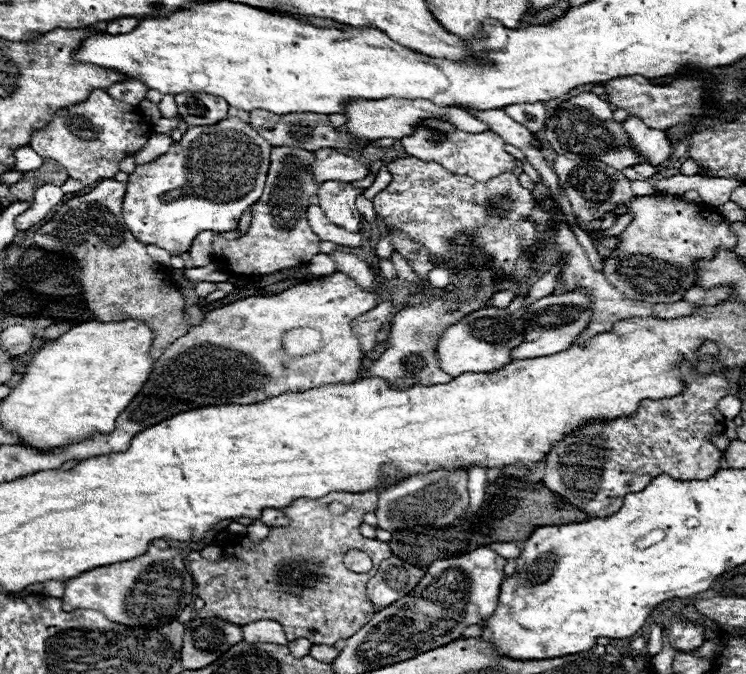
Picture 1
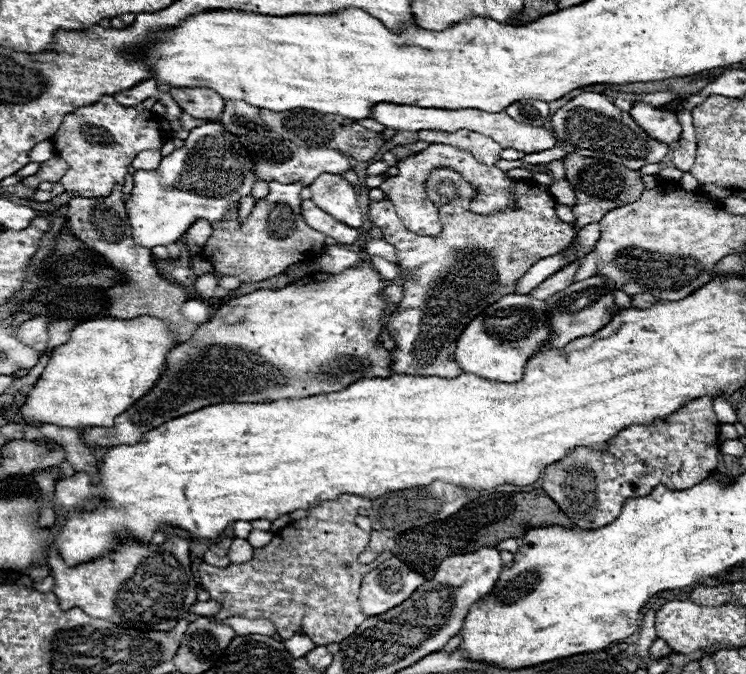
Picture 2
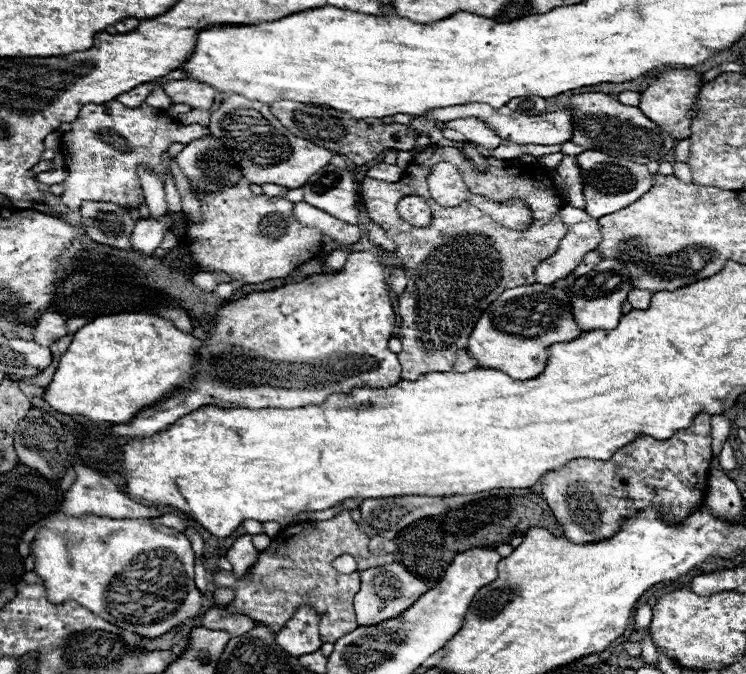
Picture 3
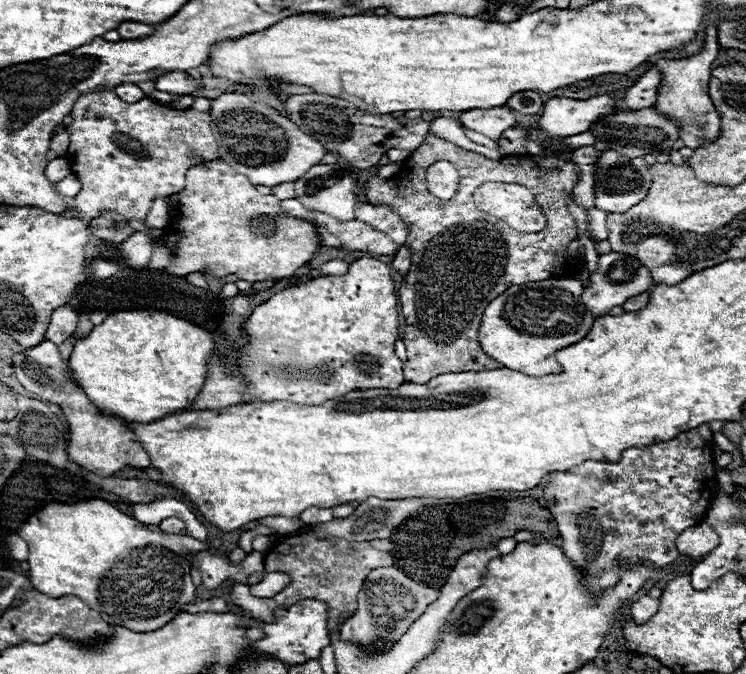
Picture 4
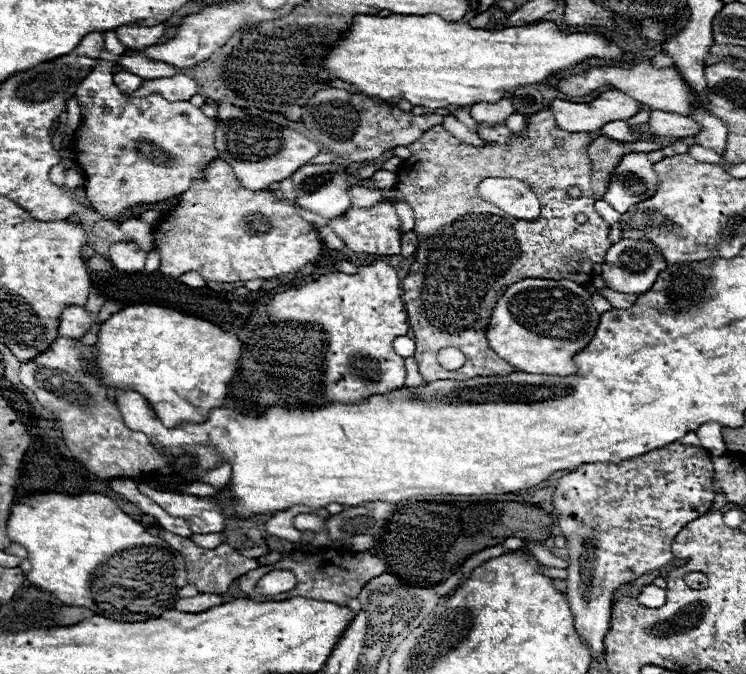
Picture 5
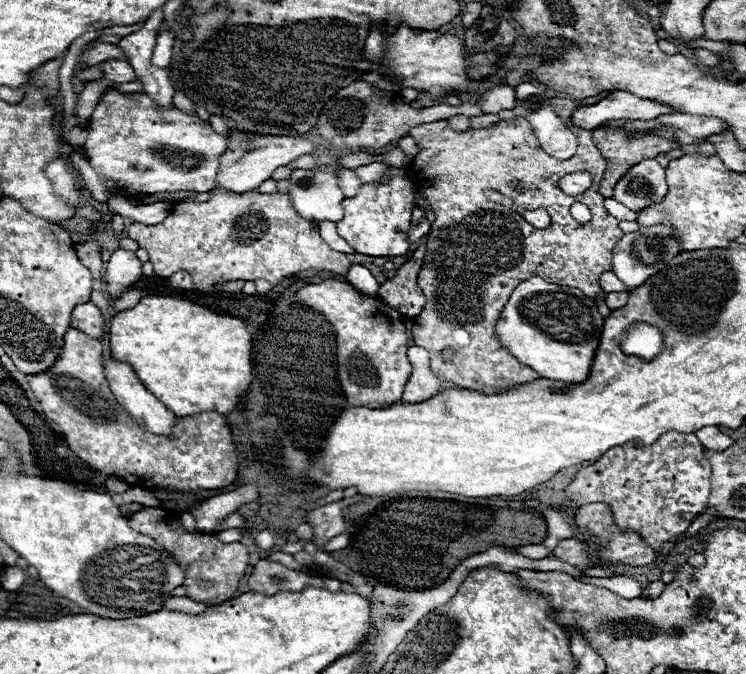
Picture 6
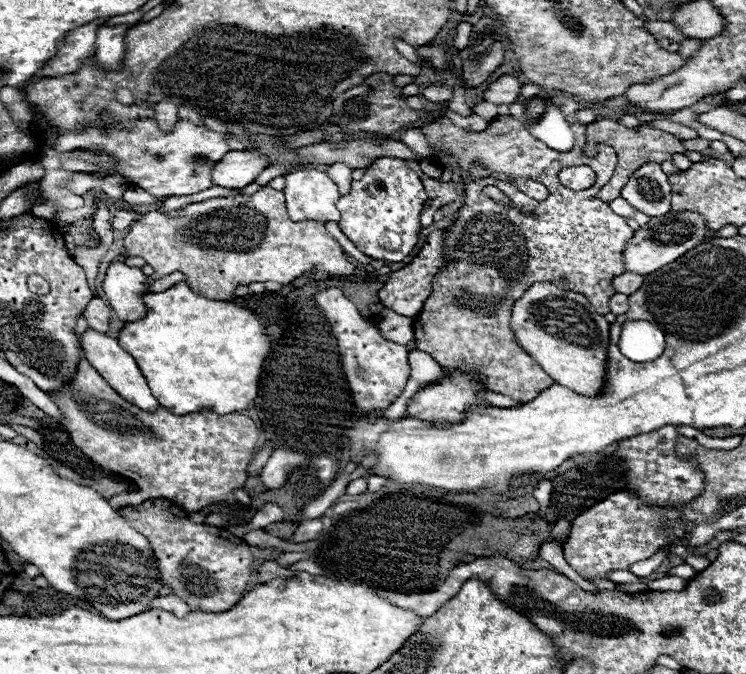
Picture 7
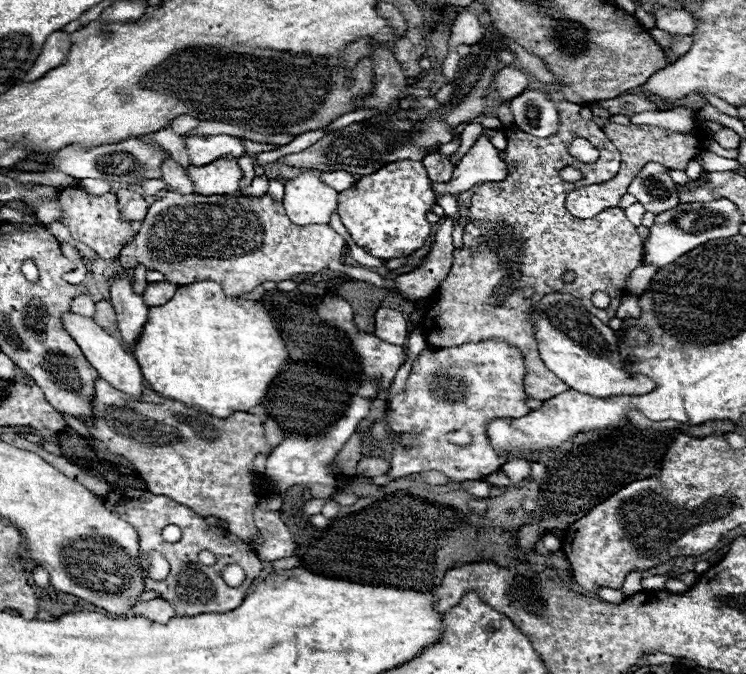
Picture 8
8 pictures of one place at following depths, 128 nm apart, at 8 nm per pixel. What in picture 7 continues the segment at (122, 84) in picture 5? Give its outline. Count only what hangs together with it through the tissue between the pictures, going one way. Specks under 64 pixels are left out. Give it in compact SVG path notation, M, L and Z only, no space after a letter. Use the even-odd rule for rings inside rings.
M130 24L120 26L100 26L96 30L96 62L100 62L108 70L118 70L122 66L124 44L122 36L130 28Z

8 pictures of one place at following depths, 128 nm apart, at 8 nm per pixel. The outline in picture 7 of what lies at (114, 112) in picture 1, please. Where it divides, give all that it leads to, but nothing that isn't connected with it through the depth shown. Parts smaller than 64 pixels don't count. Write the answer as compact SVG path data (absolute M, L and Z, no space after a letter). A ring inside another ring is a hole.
M136 120L134 128L110 128L106 134L98 128L88 128L82 134L58 136L54 142L54 150L62 152L70 144L74 144L74 148L108 148L108 152L116 156L118 176L122 176L130 186L144 188L152 196L188 196L210 188L212 166L220 162L226 152L230 152L230 146L220 132L190 122L178 122L170 134L164 134L158 128L156 120Z

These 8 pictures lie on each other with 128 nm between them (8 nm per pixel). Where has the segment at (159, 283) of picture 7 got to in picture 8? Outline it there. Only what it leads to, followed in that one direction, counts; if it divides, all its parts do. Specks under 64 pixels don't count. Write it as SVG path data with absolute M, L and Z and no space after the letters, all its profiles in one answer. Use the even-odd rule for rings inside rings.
M170 282L150 284L146 288L146 294L144 294L144 304L148 304L148 306L162 306L174 296L174 292L176 292L176 286L170 284Z

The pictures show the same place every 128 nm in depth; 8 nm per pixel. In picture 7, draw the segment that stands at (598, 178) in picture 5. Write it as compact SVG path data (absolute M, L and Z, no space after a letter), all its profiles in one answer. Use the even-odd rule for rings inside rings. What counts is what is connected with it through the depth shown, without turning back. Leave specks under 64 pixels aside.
M596 120L596 122L588 124L586 136L588 136L588 142L592 142L592 144L606 142L606 144L612 146L612 148L616 150L616 154L618 154L618 168L616 168L612 180L610 180L604 188L600 188L600 192L598 192L598 198L600 198L602 202L606 202L606 204L612 202L612 200L616 200L616 198L620 196L620 190L624 188L624 184L626 184L628 178L632 176L632 172L634 172L636 168L640 168L642 164L648 164L648 162L662 164L662 162L666 162L666 160L672 160L674 154L686 154L686 152L688 152L688 150L684 148L684 144L682 144L680 138L676 138L676 136L672 136L672 134L668 134L668 132L650 128L650 126L646 126L646 124L636 126L636 128L626 128L626 126L618 124L618 122L612 122L612 120Z

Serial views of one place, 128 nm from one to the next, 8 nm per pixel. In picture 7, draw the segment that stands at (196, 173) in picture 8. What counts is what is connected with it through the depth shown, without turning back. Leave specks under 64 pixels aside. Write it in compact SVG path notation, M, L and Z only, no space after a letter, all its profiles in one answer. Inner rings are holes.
M232 150L212 168L212 182L224 188L244 188L252 184L268 164L270 160L260 152Z

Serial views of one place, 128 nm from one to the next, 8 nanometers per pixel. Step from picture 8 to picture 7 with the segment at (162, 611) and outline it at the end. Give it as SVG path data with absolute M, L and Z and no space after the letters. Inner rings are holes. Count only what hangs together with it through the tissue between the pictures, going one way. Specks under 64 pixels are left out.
M170 594L170 596L158 596L158 598L150 600L150 602L148 602L148 608L166 610L166 612L172 612L174 616L178 616L178 618L182 618L182 616L186 616L186 614L190 612L188 604L184 604L180 598L172 596L172 594Z

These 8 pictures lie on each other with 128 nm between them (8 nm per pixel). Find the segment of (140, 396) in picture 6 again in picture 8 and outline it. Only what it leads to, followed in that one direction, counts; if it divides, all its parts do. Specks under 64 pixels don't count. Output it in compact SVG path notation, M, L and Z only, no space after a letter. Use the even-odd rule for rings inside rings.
M66 312L62 316L62 324L68 330L68 334L76 340L76 344L82 348L88 362L98 370L100 378L104 378L108 384L112 384L114 388L120 388L122 392L126 392L130 396L140 396L140 392L142 392L140 366L138 366L136 358L132 354L128 354L124 350L124 346L120 346L120 342L114 336L104 332L92 318L84 318L84 316L78 316L74 312Z

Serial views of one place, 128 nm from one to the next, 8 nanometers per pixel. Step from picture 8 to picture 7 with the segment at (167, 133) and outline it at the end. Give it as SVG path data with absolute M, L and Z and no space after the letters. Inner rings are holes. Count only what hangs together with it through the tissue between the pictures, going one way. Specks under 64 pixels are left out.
M158 102L154 106L154 112L156 112L156 120L158 120L160 128L164 132L172 132L172 128L178 122L178 106L172 102Z

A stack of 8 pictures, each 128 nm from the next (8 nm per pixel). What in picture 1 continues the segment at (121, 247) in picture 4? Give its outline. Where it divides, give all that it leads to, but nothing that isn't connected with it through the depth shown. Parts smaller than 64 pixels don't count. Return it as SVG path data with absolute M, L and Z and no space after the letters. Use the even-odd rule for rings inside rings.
M226 118L212 126L192 126L180 142L170 146L164 156L156 158L154 162L136 166L136 170L130 174L122 206L124 222L136 240L160 246L170 254L188 252L192 240L202 230L230 232L238 226L242 212L262 196L264 178L270 166L270 150L272 146L250 124L240 120Z

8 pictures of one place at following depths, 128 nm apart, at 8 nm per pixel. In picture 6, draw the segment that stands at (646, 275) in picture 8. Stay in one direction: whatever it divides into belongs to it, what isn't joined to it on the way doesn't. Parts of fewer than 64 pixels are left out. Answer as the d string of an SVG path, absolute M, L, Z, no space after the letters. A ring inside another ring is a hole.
M604 272L600 276L600 284L604 288L604 292L628 292L628 286L620 280L616 280L616 276L612 272Z

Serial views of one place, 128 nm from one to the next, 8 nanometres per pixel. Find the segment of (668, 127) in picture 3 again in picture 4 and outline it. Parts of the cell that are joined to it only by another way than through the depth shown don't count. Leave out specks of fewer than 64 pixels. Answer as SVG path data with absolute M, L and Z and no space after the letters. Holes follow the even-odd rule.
M710 18L704 30L704 48L688 58L680 60L658 60L656 66L662 68L662 82L658 86L658 102L656 110L672 116L680 124L680 140L688 148L700 148L704 142L716 140L720 136L720 116L708 96L708 80L712 62L718 56L718 40L716 40L716 20Z

